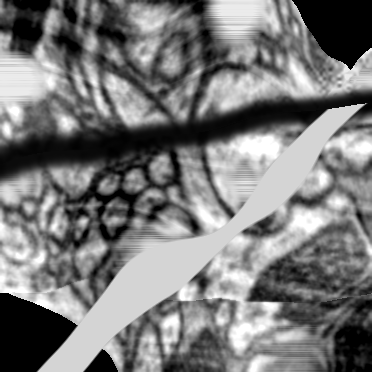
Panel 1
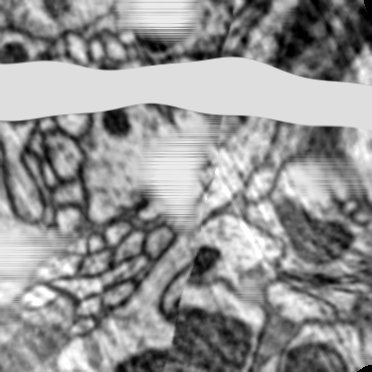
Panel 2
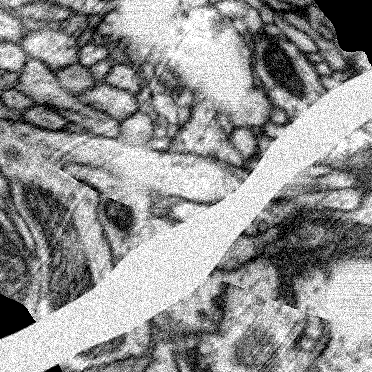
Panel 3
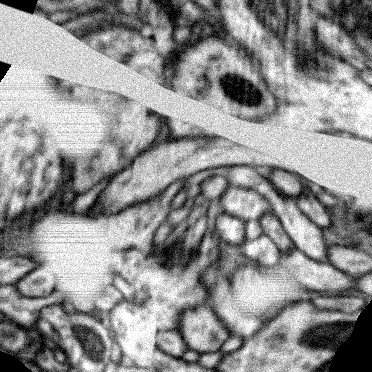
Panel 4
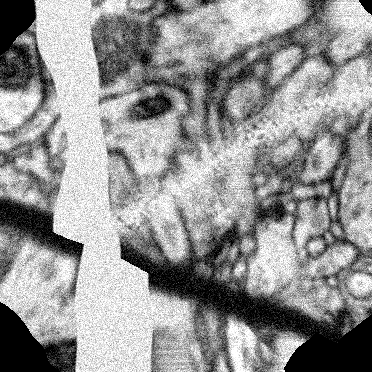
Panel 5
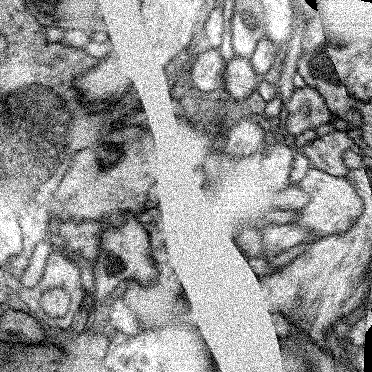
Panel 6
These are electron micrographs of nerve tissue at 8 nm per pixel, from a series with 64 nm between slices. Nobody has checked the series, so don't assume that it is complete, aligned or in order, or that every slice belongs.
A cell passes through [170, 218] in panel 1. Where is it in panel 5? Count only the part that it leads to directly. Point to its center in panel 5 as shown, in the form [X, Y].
[245, 95]

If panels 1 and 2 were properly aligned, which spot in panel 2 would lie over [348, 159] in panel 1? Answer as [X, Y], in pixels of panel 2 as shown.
[282, 302]

